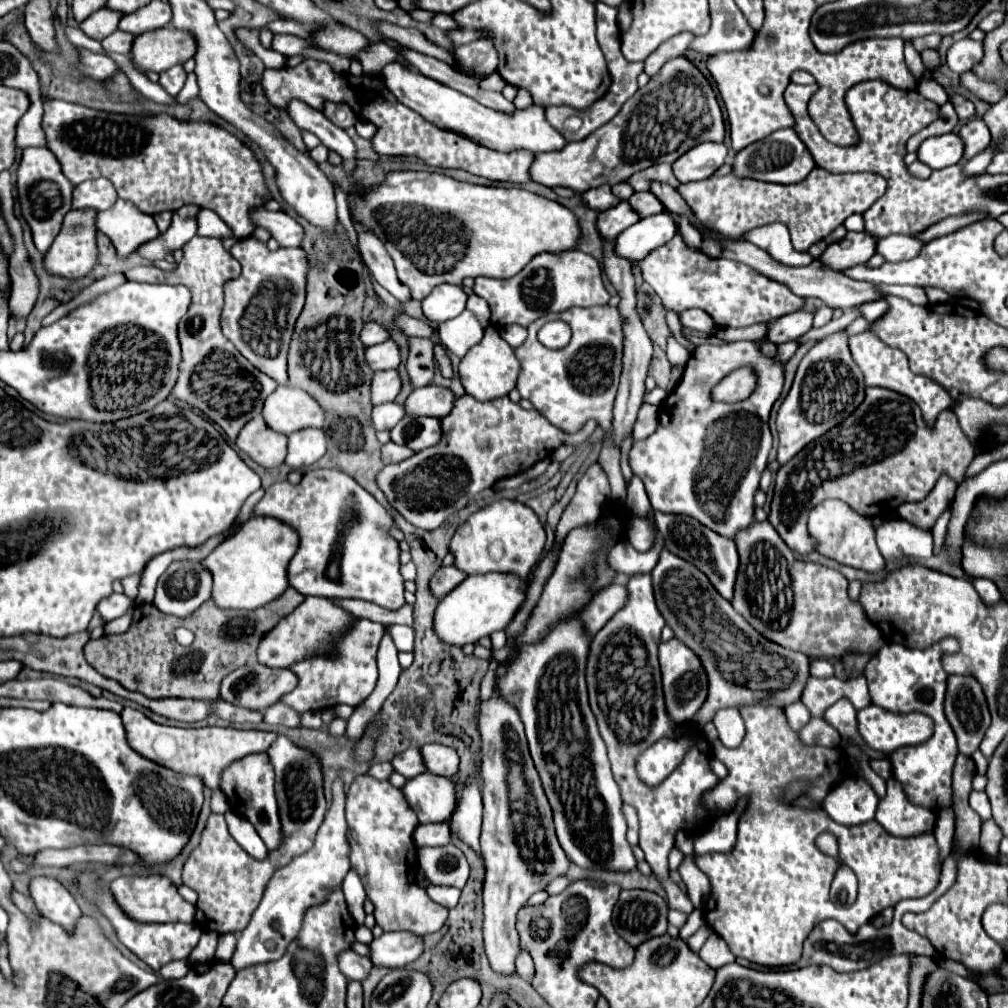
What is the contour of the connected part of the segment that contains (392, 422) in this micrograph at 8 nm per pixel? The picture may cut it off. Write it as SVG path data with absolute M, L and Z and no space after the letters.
M394 402L378 404L372 410L372 424L376 430L392 430L402 418L404 418L404 408Z

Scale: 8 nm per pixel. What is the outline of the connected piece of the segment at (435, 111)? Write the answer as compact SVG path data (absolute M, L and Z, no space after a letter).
M388 62L382 68L382 78L386 82L386 88L408 108L416 110L422 114L428 122L452 130L458 134L464 134L472 138L474 142L480 142L492 150L516 150L516 148L528 148L534 154L538 152L550 152L550 150L560 150L566 140L552 130L552 126L544 118L544 108L540 106L530 106L526 110L516 110L512 116L500 114L496 110L490 110L476 102L474 98L448 88L442 82L436 82L428 76L422 76L416 70L408 70L402 62Z

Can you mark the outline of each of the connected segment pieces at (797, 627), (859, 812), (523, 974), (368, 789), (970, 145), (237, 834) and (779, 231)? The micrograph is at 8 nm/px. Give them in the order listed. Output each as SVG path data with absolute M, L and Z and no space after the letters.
M752 522L748 528L738 530L734 536L734 542L738 546L740 568L734 584L732 606L764 638L772 640L774 644L780 644L782 648L802 652L808 658L844 656L848 652L876 654L878 648L884 644L882 632L866 618L864 608L858 602L852 602L848 598L848 580L832 568L794 558L792 550L788 550L784 540L776 534L776 530L772 530L768 522Z
M850 775L829 792L822 806L838 824L856 826L874 818L878 801L873 788Z
M521 949L520 954L517 957L515 962L516 972L520 975L520 978L526 980L528 983L532 983L533 975L534 975L534 963L532 957L528 952Z
M366 774L357 776L346 793L346 822L348 822L348 846L350 866L360 876L368 900L374 904L376 922L390 930L406 930L418 936L440 930L448 910L432 902L426 890L418 888L418 860L412 832L418 826L414 810L402 796L402 790L390 782L379 781Z
M978 118L968 120L968 122L958 130L958 136L960 136L962 142L964 142L964 160L974 158L978 152L982 152L982 150L990 144L990 130L988 130L988 126L986 126L982 120L978 120Z
M228 810L226 814L226 824L228 824L228 830L230 830L230 834L234 836L234 840L250 854L250 856L254 856L254 858L266 858L266 852L268 852L268 848L266 848L266 844L262 842L262 838L256 834L256 830L254 830L254 826L246 820L246 818L242 818L240 814L234 814L234 810Z
M775 222L755 228L744 234L744 238L754 246L762 248L764 252L768 252L776 262L786 266L808 266L814 260L808 252L800 254L792 250L789 230L782 223Z

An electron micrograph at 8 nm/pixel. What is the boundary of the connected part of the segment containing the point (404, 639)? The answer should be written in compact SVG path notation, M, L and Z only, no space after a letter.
M388 626L386 632L392 636L396 648L400 652L412 652L412 642L414 642L414 634L412 634L412 628L410 626Z

